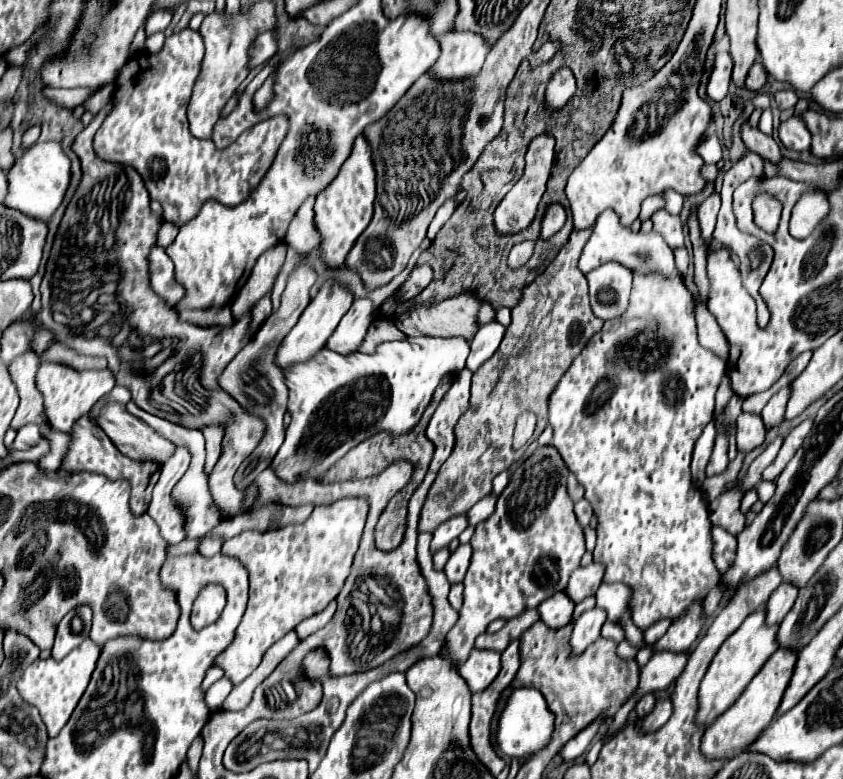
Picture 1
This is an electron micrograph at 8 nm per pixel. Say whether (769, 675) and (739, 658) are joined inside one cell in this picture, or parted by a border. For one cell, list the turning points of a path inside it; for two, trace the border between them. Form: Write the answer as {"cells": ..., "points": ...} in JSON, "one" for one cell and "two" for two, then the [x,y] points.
{"cells":"two","points":[[736,702],[740,694],[746,689],[746,686],[750,684],[756,677],[756,674],[760,672],[762,666],[770,659],[770,656],[780,647]]}

